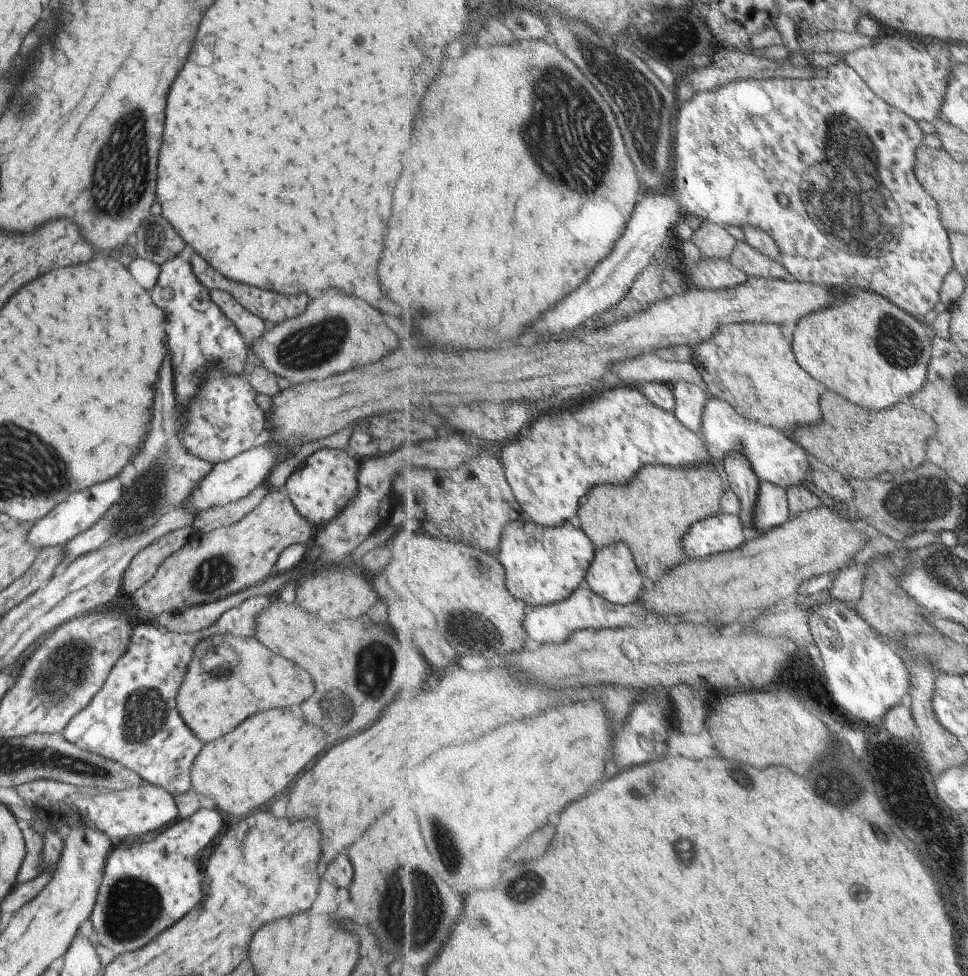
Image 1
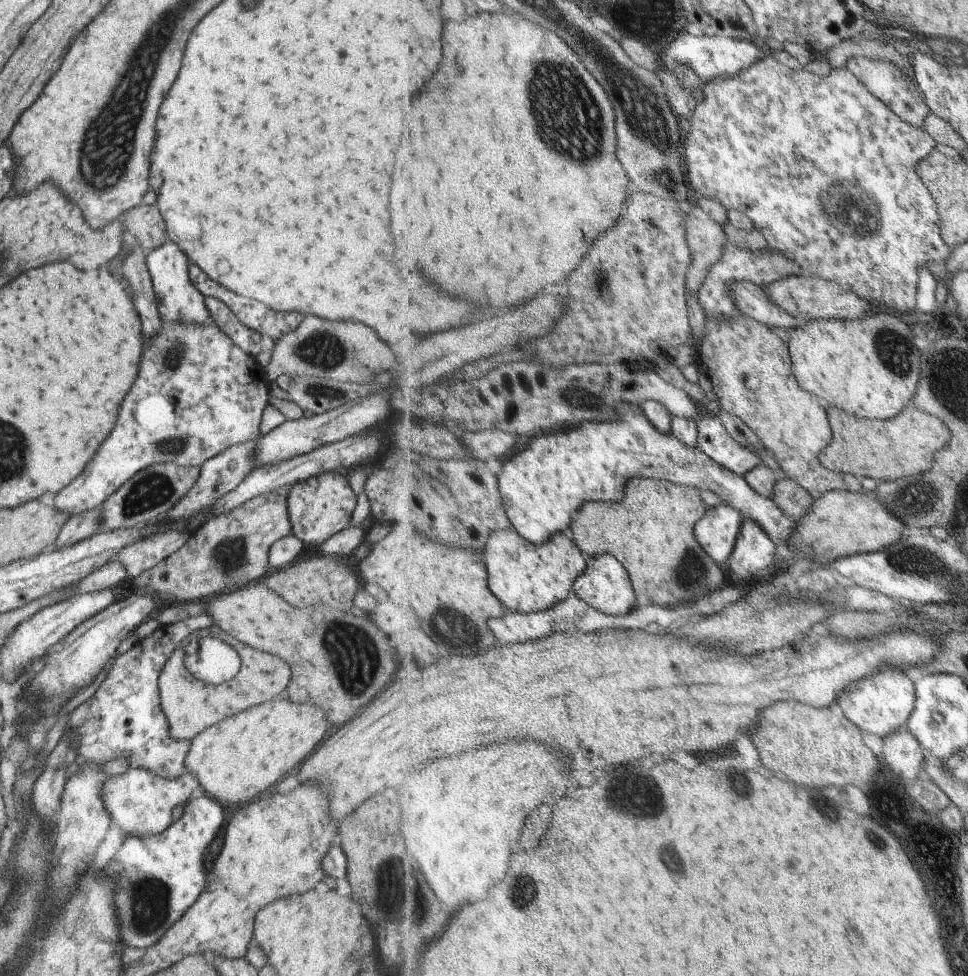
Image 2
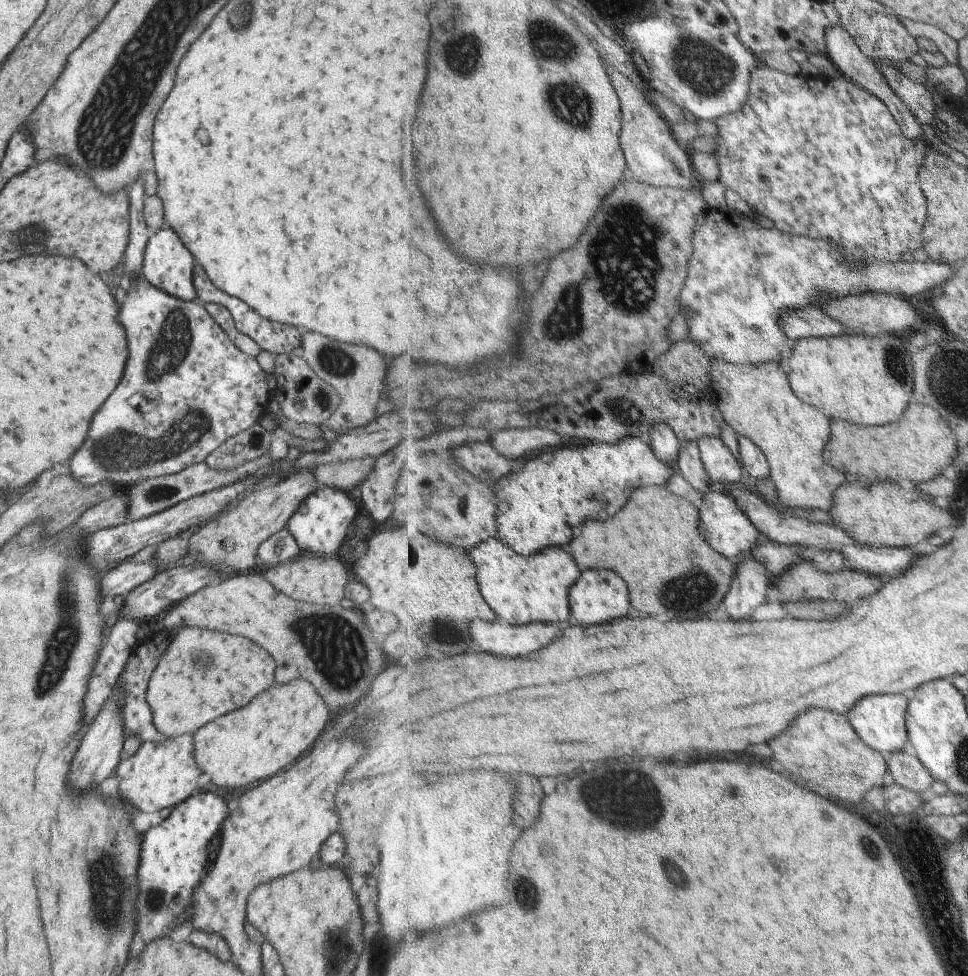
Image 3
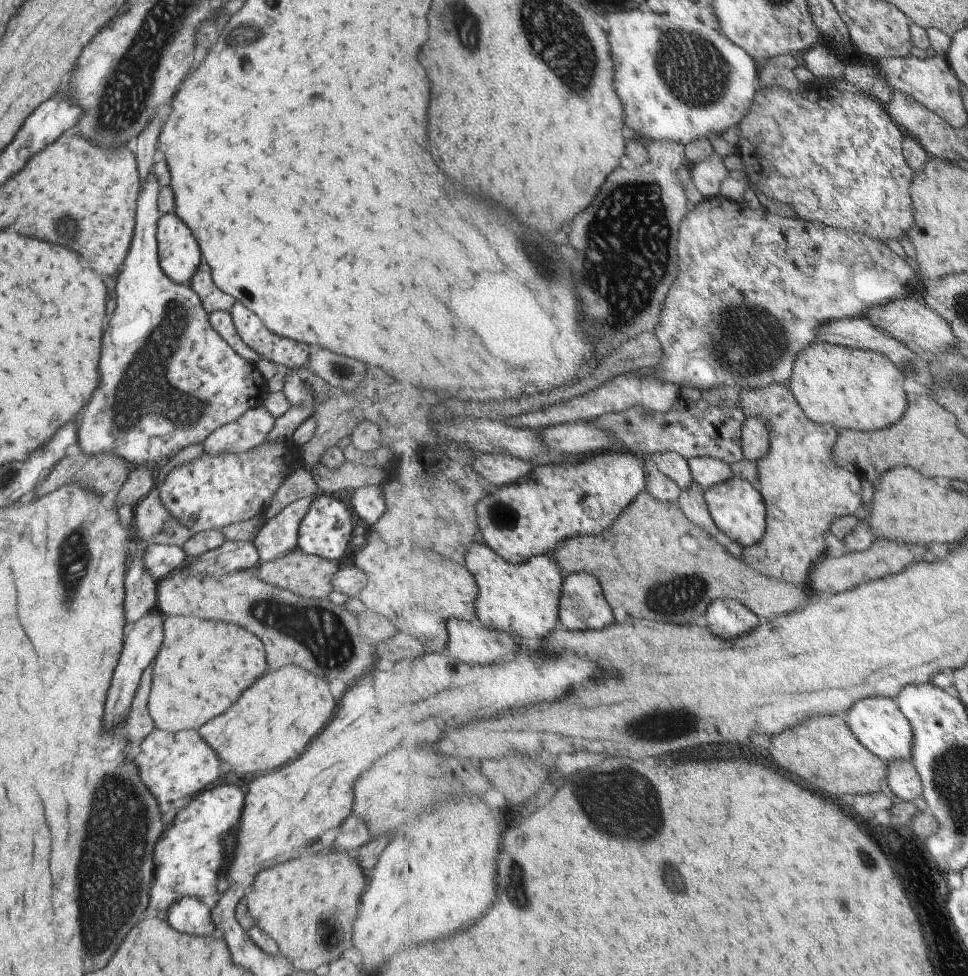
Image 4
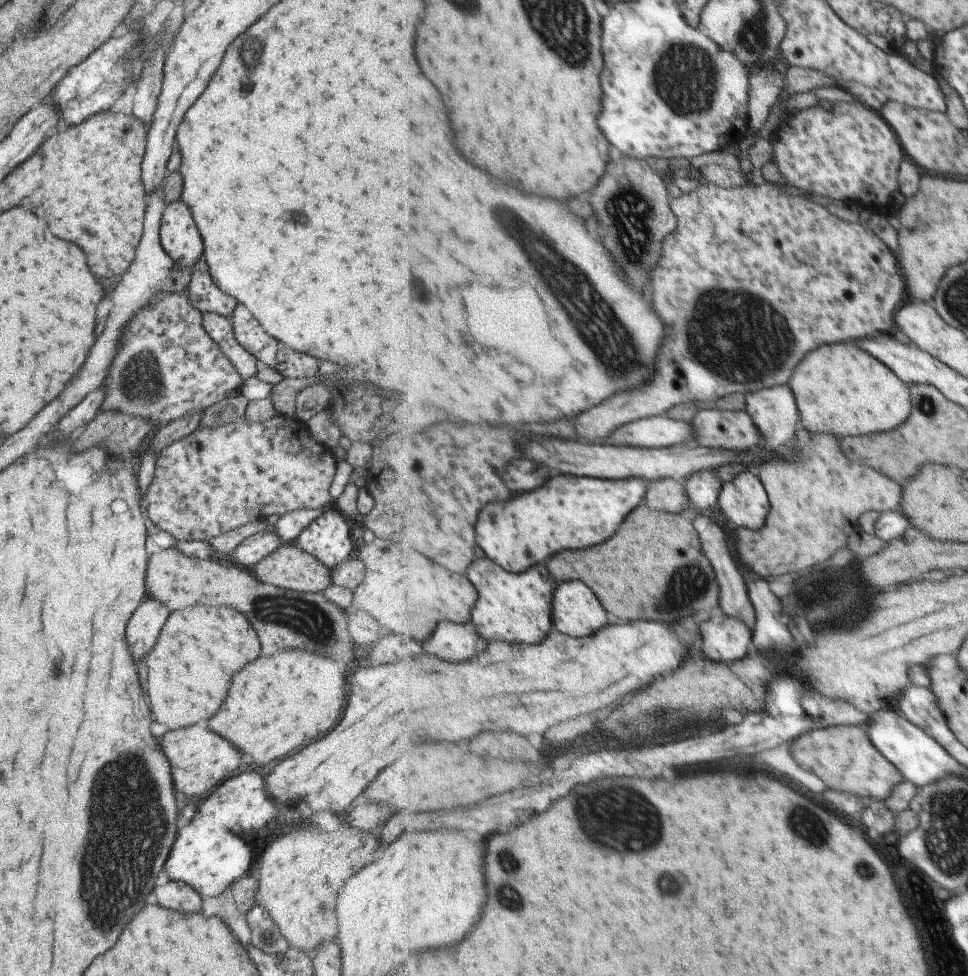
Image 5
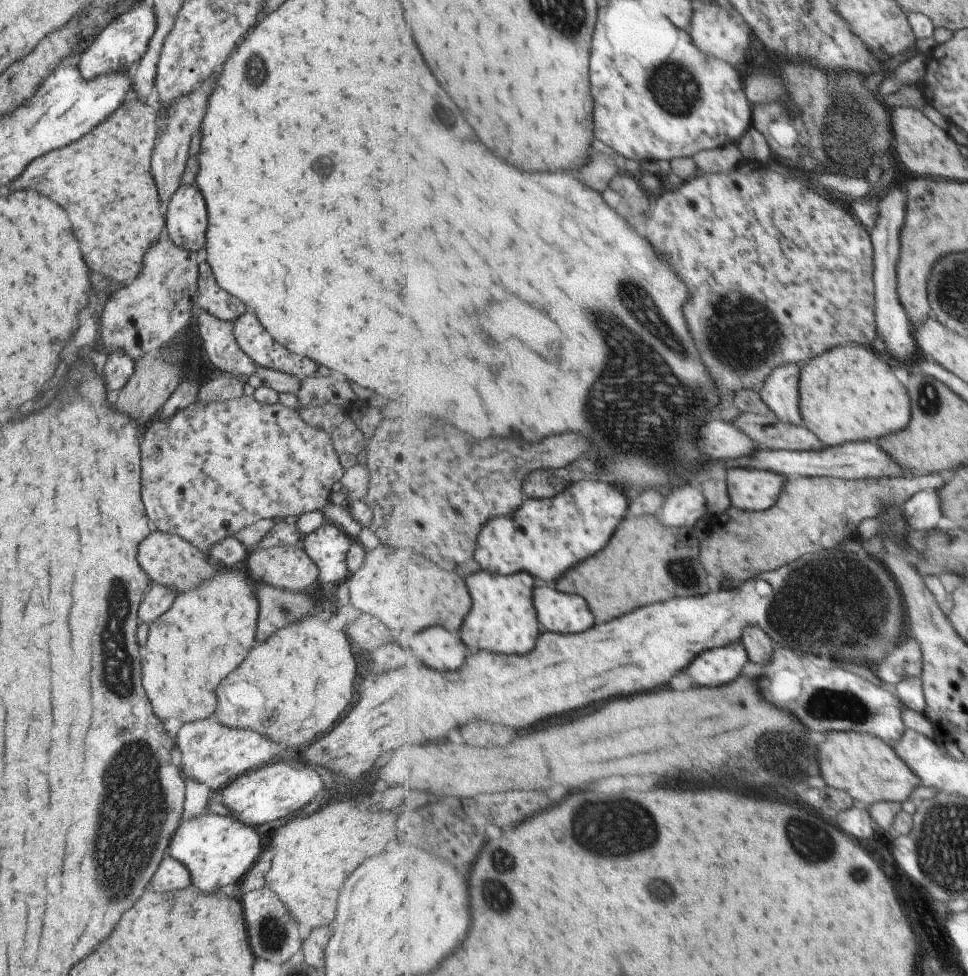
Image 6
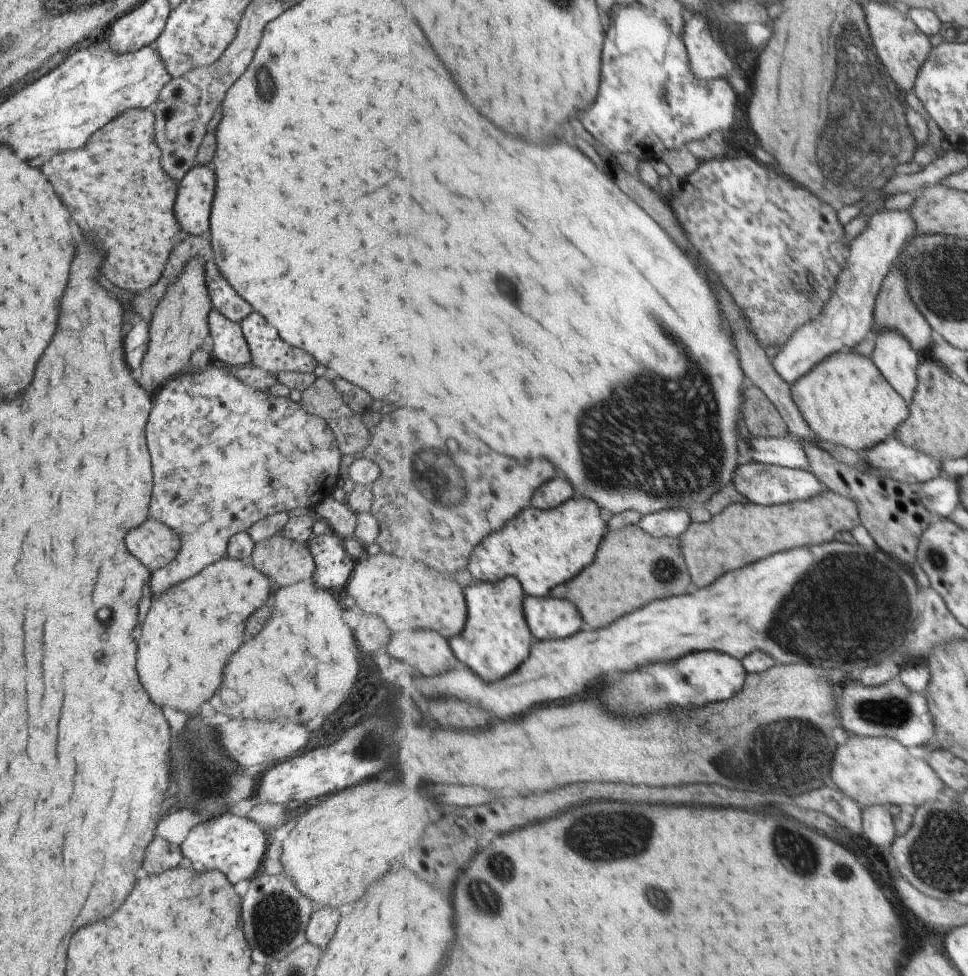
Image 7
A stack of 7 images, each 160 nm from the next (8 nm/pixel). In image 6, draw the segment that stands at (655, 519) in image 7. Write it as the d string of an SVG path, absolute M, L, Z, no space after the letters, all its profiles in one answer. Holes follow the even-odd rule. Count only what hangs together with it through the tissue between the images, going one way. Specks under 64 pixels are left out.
M686 484L675 488L661 510L663 524L668 527L694 527L710 513L703 486Z

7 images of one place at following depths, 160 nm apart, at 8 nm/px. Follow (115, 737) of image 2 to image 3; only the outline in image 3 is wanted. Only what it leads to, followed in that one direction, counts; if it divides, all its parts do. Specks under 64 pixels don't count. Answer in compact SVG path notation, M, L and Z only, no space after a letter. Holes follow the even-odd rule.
M177 629L171 630L171 632L158 632L149 634L141 640L136 640L133 653L127 658L125 666L121 668L121 673L117 678L117 684L123 692L123 704L119 708L119 712L123 714L123 737L137 736L141 743L153 742L153 744L159 744L166 738L155 731L152 724L151 710L147 708L147 702L145 702L146 687L151 675L151 672L155 669L163 650L167 648L167 644L172 640L172 637L177 632Z

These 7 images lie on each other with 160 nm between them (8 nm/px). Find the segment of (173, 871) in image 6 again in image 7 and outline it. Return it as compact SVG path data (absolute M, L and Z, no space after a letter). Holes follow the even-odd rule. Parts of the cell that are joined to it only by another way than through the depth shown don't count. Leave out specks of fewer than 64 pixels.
M154 836L154 839L147 845L143 858L143 872L147 876L157 876L165 870L179 867L182 854L177 845L169 844L162 838Z

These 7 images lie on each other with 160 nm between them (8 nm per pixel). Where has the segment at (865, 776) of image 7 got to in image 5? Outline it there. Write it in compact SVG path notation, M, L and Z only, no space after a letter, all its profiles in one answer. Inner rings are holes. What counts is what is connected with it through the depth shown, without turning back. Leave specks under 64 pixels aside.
M837 725L806 732L793 742L792 757L805 770L816 774L829 789L850 792L872 799L887 799L905 780L902 772L873 744L859 725Z

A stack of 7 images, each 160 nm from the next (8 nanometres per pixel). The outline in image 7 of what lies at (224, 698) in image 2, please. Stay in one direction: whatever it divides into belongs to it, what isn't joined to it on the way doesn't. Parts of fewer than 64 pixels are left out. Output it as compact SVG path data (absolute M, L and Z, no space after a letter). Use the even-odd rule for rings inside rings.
M227 557L225 560L221 558L211 563L207 568L203 568L203 572L177 584L169 592L161 594L157 600L151 600L151 608L147 612L143 626L139 628L137 638L137 674L149 700L157 706L167 706L173 710L180 710L185 715L197 716L199 706L213 696L215 688L219 688L221 670L225 662L235 652L235 648L241 646L247 616L259 606L263 606L265 600L268 604L271 591L272 585L268 578L251 562Z

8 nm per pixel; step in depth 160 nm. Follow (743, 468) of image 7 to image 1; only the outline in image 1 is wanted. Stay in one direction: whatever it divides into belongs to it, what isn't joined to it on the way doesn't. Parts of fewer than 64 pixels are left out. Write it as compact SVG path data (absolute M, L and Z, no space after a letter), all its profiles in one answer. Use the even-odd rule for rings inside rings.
M723 512L700 520L682 540L687 559L707 559L741 548L747 541L739 518Z

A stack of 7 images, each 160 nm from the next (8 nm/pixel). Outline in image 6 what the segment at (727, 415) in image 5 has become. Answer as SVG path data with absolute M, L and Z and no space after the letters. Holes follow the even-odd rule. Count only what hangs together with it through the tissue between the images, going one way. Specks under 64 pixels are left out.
M773 411L771 414L741 412L731 423L759 449L815 452L826 447L807 426L785 423Z

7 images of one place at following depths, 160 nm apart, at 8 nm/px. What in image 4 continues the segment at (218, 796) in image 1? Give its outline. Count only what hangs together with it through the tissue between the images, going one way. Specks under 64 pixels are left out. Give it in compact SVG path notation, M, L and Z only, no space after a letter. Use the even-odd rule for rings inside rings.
M287 666L279 668L271 674L265 674L259 678L253 686L249 686L237 700L235 704L223 712L221 716L213 718L203 723L196 729L198 735L209 745L209 748L218 756L218 761L229 766L231 774L241 776L257 777L267 770L275 770L299 756L307 744L319 734L321 726L327 724L333 716L333 698L329 696L327 684L313 674L309 674L303 668Z

